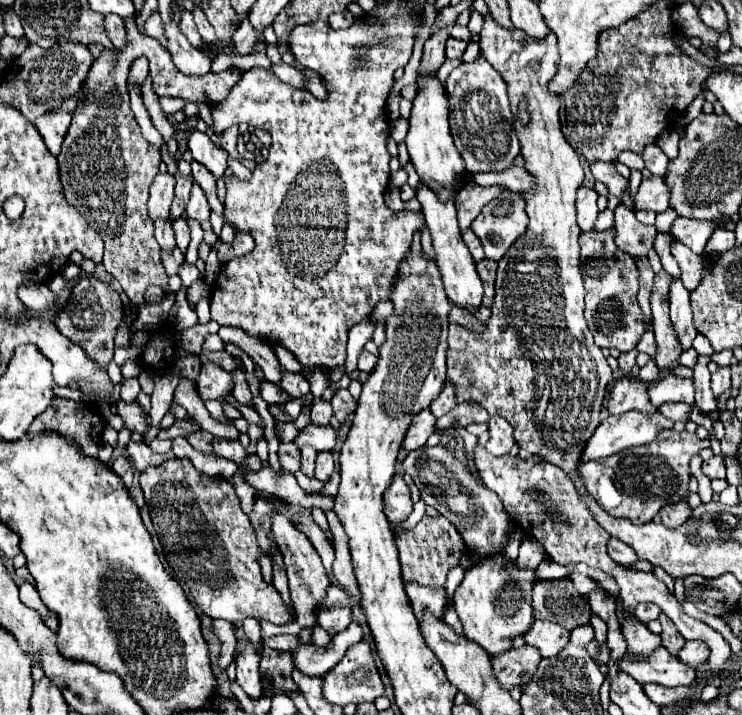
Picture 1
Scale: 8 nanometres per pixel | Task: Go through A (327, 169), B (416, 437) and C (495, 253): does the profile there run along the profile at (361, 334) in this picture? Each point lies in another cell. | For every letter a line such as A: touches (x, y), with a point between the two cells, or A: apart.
A: touches (347, 337)
B: apart
C: apart

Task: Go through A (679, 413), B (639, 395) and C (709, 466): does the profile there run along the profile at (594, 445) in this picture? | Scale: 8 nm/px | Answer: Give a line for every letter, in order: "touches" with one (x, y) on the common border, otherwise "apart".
A: touches (665, 417)
B: touches (634, 410)
C: apart

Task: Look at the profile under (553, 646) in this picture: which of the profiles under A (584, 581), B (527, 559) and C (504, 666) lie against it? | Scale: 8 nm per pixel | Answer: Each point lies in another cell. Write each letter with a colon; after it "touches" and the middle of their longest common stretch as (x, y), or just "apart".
A: apart
B: apart
C: touches (536, 648)

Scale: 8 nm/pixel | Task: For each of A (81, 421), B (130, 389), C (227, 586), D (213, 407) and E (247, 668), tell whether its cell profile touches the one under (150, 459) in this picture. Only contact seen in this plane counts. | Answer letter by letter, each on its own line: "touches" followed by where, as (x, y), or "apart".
A: apart
B: apart
C: touches (158, 465)
D: apart
E: apart

